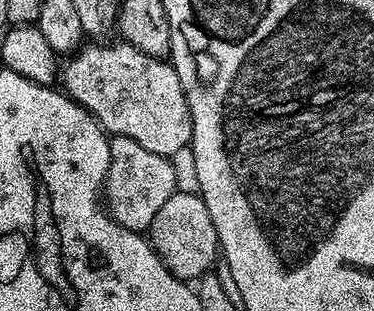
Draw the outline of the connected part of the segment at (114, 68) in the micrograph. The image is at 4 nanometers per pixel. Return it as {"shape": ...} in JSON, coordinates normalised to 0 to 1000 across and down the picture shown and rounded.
{"shape":[[[294,132],[233,135],[174,193],[160,228],[174,302],[238,357],[275,421],[297,437],[353,441],[396,492],[455,505],[476,479],[508,473],[519,392],[463,199],[396,183],[396,170],[374,170],[334,132],[283,135]]]}

